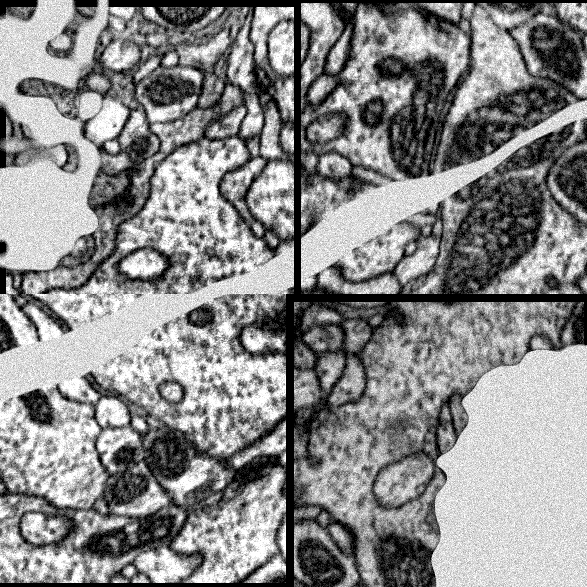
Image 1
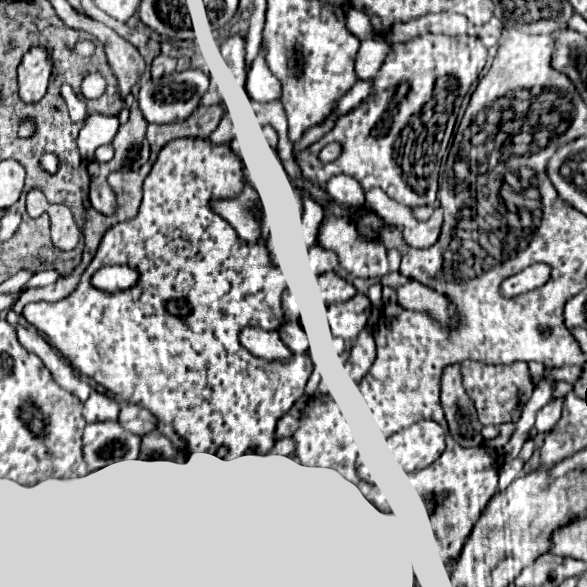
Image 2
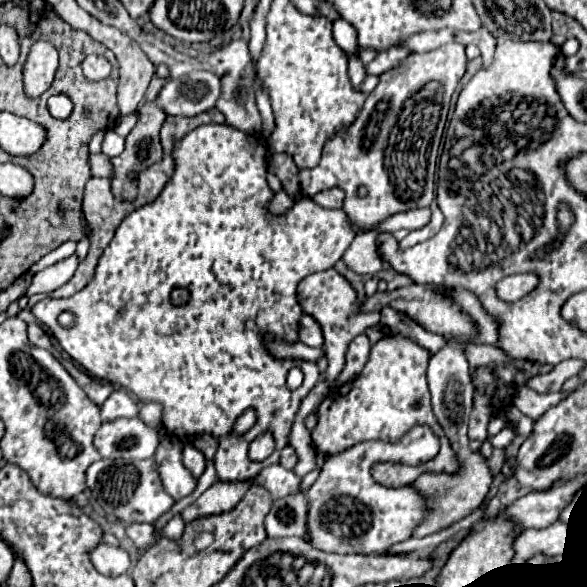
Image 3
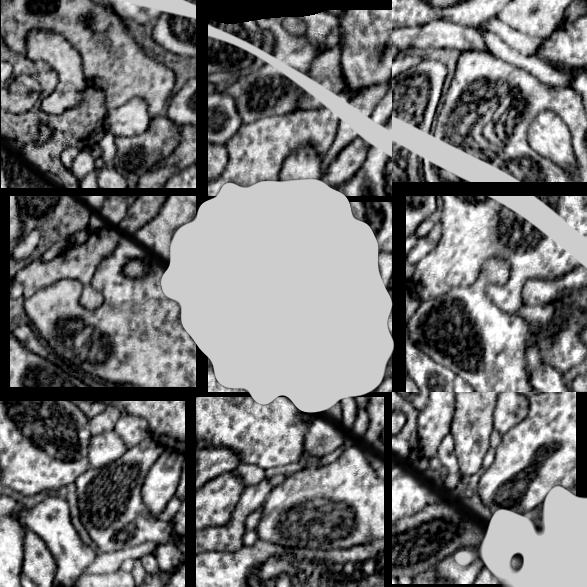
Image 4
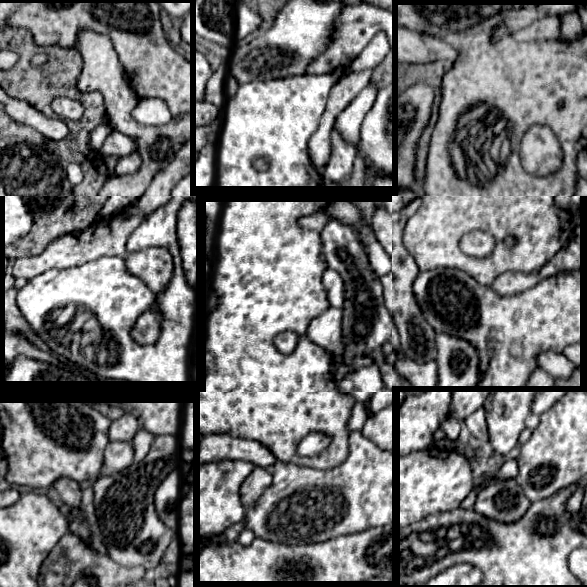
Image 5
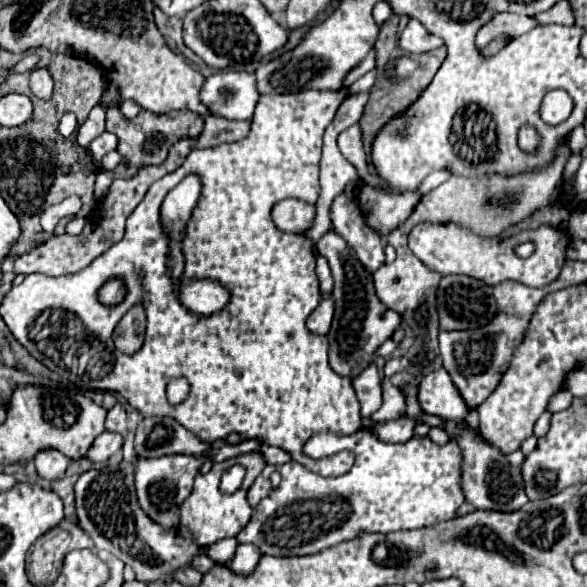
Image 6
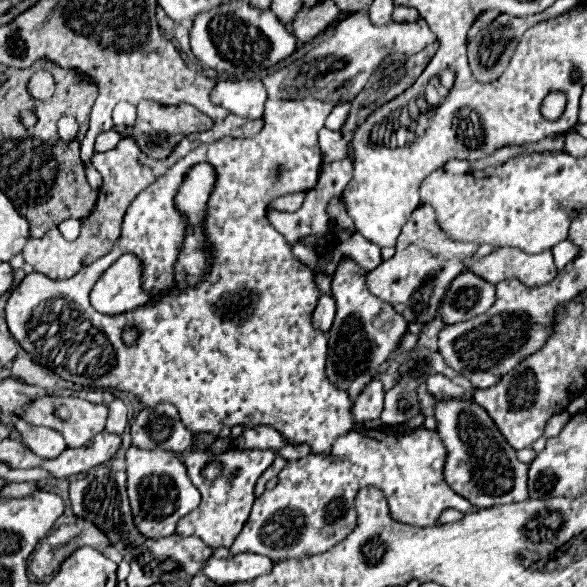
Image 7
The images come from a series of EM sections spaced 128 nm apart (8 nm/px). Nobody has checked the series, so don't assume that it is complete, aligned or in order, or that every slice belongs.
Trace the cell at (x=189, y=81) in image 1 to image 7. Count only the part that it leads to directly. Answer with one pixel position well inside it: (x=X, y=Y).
(x=247, y=99)

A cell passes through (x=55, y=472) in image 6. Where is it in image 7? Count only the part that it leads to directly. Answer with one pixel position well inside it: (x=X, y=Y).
(x=45, y=442)

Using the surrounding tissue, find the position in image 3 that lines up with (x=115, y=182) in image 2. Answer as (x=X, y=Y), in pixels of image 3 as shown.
(x=126, y=178)

